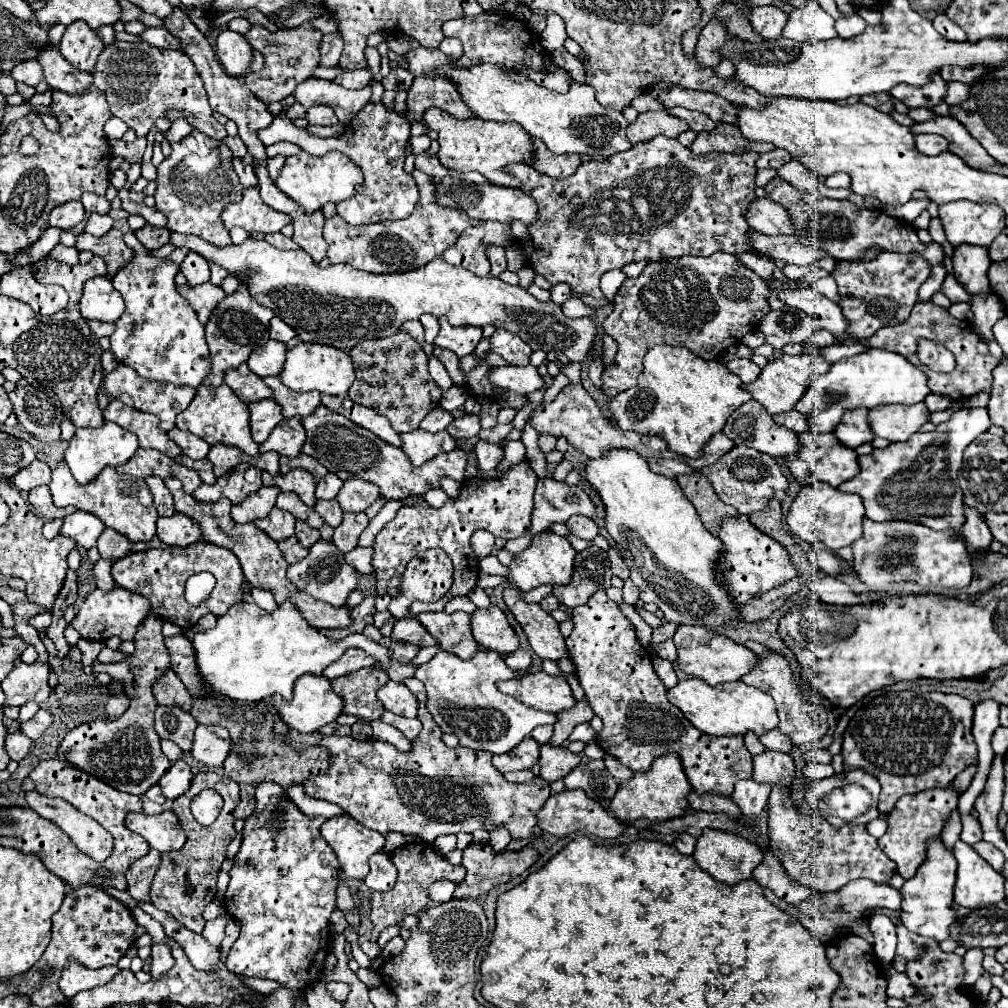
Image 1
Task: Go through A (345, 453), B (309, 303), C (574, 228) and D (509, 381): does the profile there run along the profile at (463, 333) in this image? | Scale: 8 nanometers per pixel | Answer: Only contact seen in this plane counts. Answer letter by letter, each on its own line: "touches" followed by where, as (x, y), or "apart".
A: apart
B: touches (458, 325)
C: apart
D: apart

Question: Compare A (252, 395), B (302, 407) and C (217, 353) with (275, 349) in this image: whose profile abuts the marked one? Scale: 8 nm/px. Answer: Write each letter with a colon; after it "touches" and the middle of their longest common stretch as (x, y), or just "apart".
A: touches (252, 371)
B: touches (270, 375)
C: touches (255, 348)

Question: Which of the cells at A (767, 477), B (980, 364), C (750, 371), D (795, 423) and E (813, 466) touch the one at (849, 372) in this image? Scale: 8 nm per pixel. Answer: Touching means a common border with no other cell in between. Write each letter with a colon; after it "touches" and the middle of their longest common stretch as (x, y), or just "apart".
A: apart
B: touches (881, 348)
C: apart
D: touches (805, 416)
E: touches (820, 434)

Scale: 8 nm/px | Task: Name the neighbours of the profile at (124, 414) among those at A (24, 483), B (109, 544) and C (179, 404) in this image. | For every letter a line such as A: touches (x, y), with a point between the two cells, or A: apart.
A: apart
B: apart
C: touches (141, 410)

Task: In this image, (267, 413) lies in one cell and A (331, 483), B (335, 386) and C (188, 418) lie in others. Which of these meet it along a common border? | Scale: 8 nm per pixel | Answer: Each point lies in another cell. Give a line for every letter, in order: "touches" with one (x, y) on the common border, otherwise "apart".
A: apart
B: apart
C: touches (249, 426)

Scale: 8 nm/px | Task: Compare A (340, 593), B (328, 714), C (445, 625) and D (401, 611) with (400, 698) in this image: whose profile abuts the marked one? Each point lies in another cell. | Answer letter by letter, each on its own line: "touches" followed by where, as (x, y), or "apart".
A: apart
B: apart
C: apart
D: apart

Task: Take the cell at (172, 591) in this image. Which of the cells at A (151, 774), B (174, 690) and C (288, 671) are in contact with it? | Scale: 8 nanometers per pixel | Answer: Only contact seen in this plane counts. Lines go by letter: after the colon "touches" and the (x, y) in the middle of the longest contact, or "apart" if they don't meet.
A: touches (157, 614)
B: apart
C: touches (231, 606)

